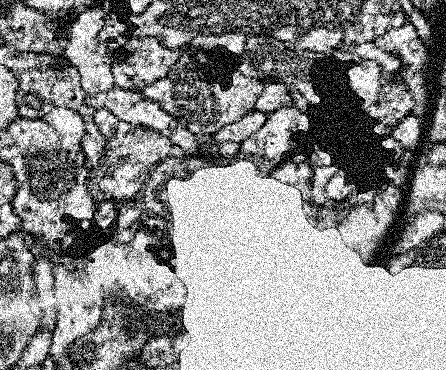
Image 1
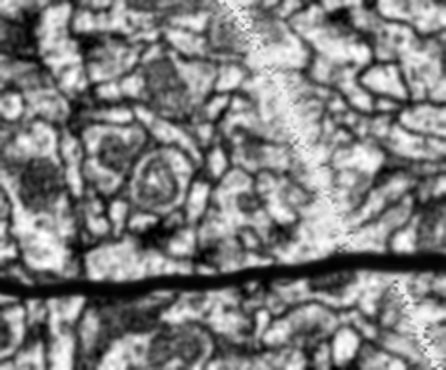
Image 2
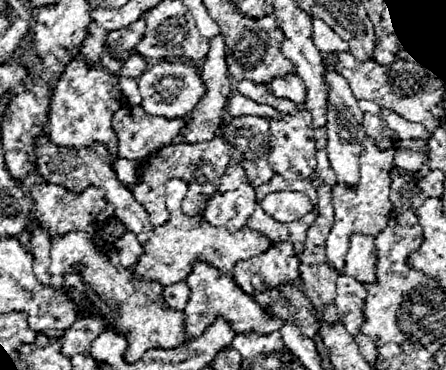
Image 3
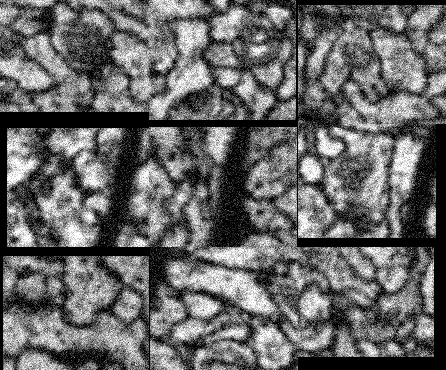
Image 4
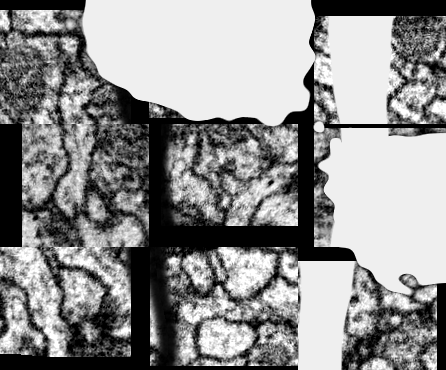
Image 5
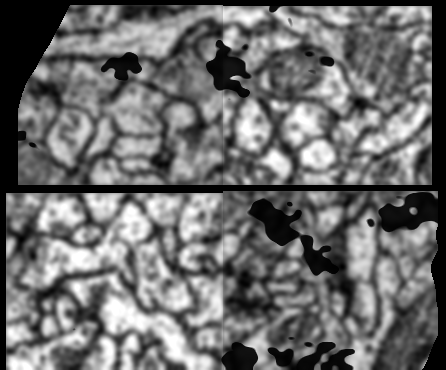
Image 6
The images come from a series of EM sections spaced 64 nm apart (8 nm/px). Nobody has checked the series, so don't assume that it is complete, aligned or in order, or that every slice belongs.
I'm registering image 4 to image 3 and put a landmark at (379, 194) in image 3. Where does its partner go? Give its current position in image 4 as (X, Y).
(63, 65)

